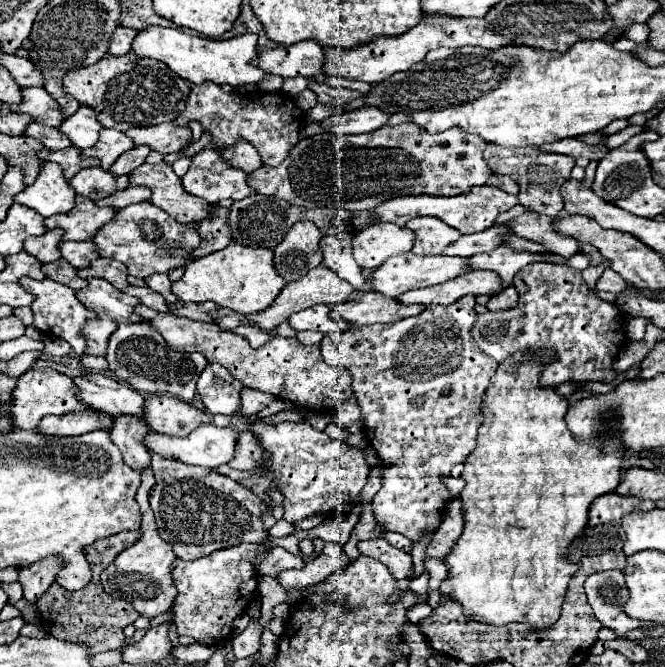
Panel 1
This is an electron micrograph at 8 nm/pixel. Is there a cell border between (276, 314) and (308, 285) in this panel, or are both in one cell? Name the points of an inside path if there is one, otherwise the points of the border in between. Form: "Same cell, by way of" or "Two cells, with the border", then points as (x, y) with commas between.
Same cell, by way of (293, 301)

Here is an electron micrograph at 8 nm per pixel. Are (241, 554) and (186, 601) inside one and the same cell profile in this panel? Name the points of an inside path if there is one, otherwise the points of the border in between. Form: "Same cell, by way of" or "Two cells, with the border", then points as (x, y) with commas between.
Same cell, by way of (211, 572)

